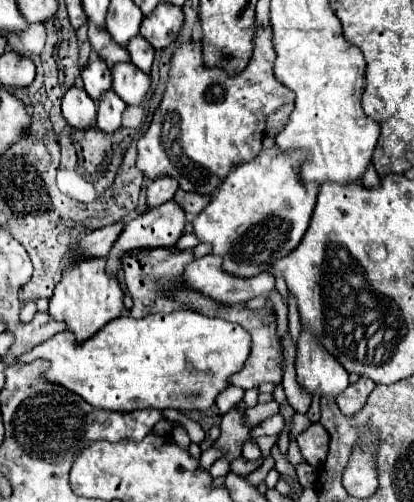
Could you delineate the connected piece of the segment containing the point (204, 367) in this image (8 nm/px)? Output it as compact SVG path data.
M179 309L143 319L121 315L81 345L73 343L69 331L57 333L19 357L19 363L39 357L51 361L43 377L81 395L95 409L175 409L187 413L211 409L217 395L229 387L229 377L245 365L249 351L251 335L241 325Z

